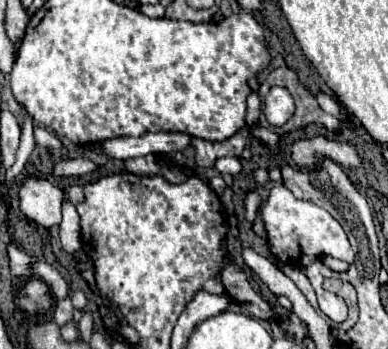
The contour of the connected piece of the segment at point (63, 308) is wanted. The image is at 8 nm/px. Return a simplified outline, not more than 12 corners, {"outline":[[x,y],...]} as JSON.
{"outline":[[70,296],[56,302],[52,320],[64,326],[72,320]]}

